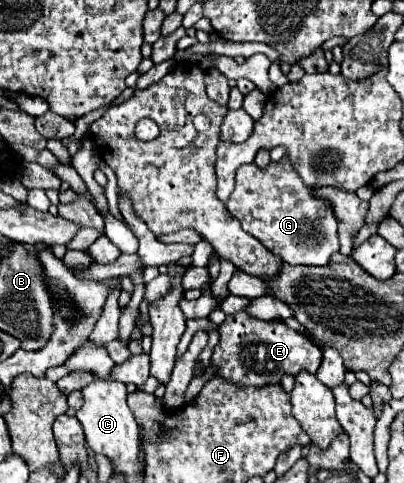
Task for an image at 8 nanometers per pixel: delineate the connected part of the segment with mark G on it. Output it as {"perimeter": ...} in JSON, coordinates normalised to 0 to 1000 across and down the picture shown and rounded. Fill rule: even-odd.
{"perimeter":[[[710,323],[651,352],[631,340],[597,344],[582,364],[582,393],[562,414],[562,435],[597,460],[606,480],[715,547],[804,551],[814,530],[839,518],[834,455],[819,427],[770,406],[770,389],[745,377]]]}

